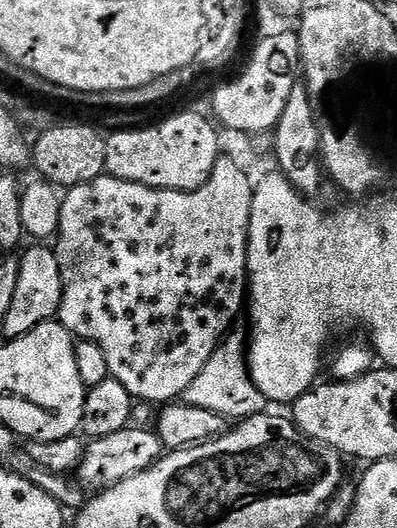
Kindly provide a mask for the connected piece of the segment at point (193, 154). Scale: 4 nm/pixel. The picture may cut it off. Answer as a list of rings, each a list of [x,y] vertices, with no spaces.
[[[180,113],[149,129],[109,132],[106,137],[107,176],[155,189],[190,191],[202,188],[214,171],[214,163],[222,156],[217,126],[209,121],[200,113]]]

